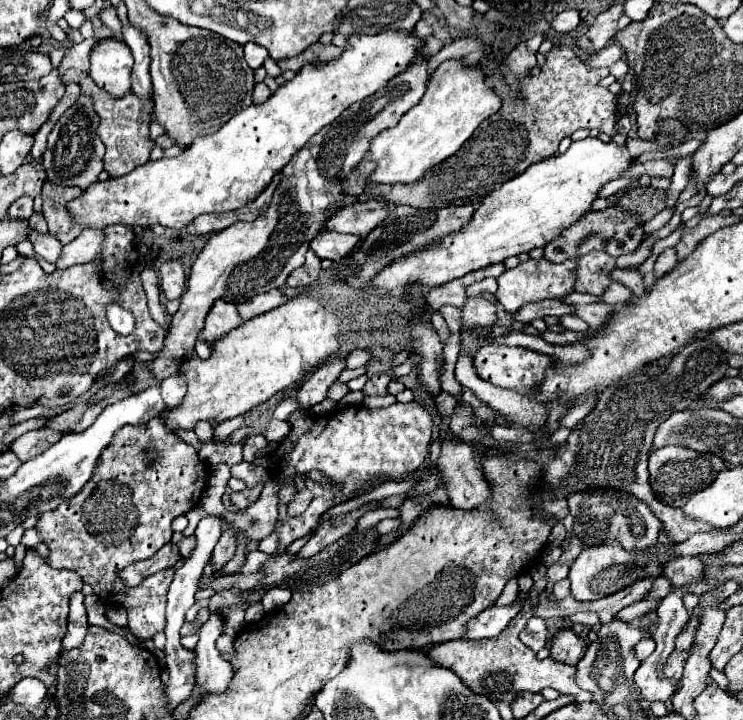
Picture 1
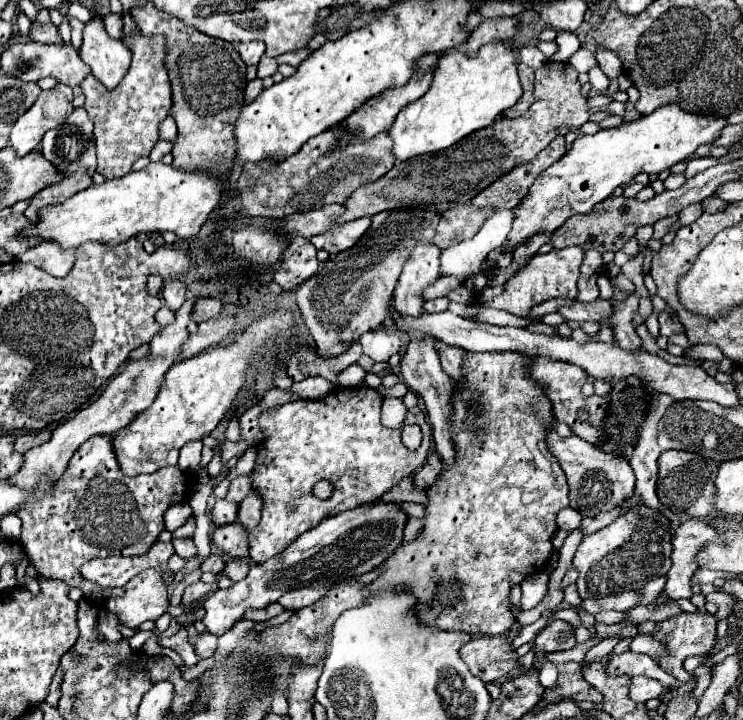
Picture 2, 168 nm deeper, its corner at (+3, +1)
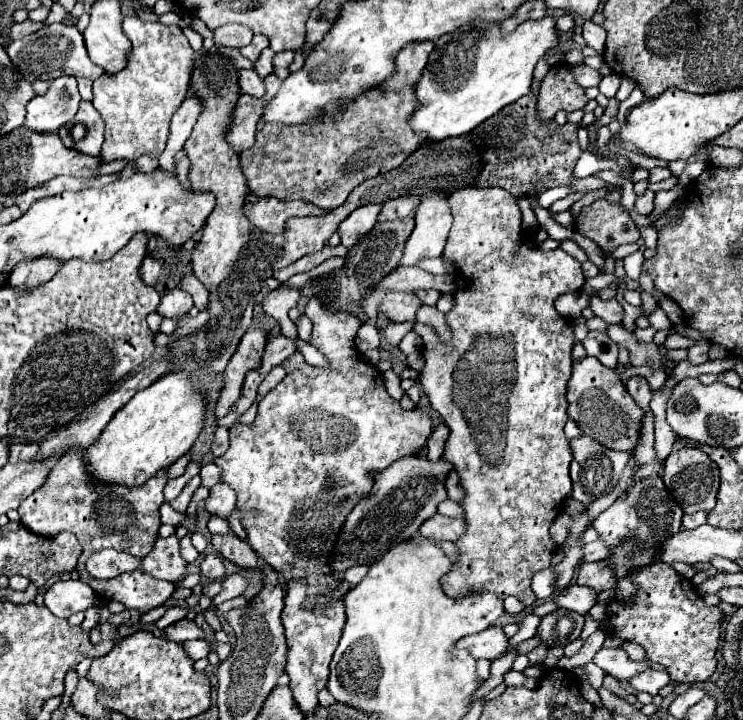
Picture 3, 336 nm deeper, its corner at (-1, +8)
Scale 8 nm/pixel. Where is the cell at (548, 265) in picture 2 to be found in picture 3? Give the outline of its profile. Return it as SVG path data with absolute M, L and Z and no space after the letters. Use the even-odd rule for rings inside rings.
M467 185L459 191L453 191L449 197L449 205L451 205L451 213L453 213L453 227L443 251L443 257L451 257L455 261L455 265L459 267L457 275L455 275L455 305L453 309L445 315L447 317L447 325L451 329L451 345L441 345L439 337L435 337L435 329L427 329L427 325L423 323L415 323L413 331L423 339L423 357L425 357L425 367L421 371L421 385L425 395L429 397L431 405L441 413L445 425L451 429L447 445L445 445L445 459L451 461L461 477L461 485L465 487L465 501L461 503L465 509L465 521L467 521L467 533L455 541L455 545L461 551L459 561L453 561L453 569L441 579L443 591L449 597L463 597L469 591L493 591L499 597L517 597L525 607L535 603L535 593L531 589L531 577L539 571L539 569L547 569L551 563L551 555L555 551L555 543L551 541L549 535L549 527L553 523L553 519L559 515L565 499L571 493L571 479L569 479L569 465L573 461L571 457L571 447L569 441L563 433L563 427L567 423L567 381L571 377L571 349L577 343L575 335L573 335L573 325L569 323L569 319L561 317L555 311L555 299L563 293L575 293L581 291L585 277L581 271L581 263L577 259L573 259L571 255L567 255L561 248L551 251L543 251L538 246L525 243L521 237L521 211L517 207L515 197L511 197L511 193L507 193L505 189L479 189L475 185Z

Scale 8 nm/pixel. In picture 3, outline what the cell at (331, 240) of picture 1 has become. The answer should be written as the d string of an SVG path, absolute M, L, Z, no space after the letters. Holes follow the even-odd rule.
M371 203L371 205L363 205L359 209L355 209L341 225L339 225L339 233L341 233L341 243L345 247L351 247L359 241L359 237L363 237L363 233L369 233L373 229L373 225L377 223L377 215L381 211L381 203Z

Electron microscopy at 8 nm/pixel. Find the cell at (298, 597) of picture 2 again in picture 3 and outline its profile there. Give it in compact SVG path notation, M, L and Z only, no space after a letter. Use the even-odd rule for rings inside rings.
M359 565L359 567L351 567L351 569L347 569L345 571L345 575L343 575L343 579L347 581L347 583L351 583L351 585L357 585L365 575L367 575L367 565Z

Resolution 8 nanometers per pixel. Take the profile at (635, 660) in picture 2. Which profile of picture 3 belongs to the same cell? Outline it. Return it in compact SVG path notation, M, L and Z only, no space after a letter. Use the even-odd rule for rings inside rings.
M609 647L599 649L599 653L593 657L593 663L599 665L605 673L613 675L615 679L631 679L633 675L637 675L649 667L647 663L631 661L627 657L627 653L619 647L617 649L609 649Z

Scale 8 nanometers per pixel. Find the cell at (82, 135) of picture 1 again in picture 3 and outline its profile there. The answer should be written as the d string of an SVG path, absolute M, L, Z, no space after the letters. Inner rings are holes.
M81 101L77 115L67 125L59 127L59 137L65 147L77 149L85 155L97 155L103 145L103 129L105 123L93 103Z

